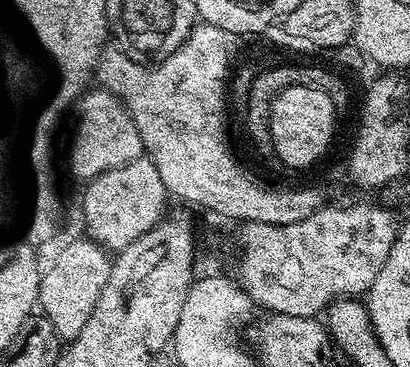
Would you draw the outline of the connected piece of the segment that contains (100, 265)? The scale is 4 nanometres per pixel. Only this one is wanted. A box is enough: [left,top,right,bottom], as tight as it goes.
[39,240,112,340]

